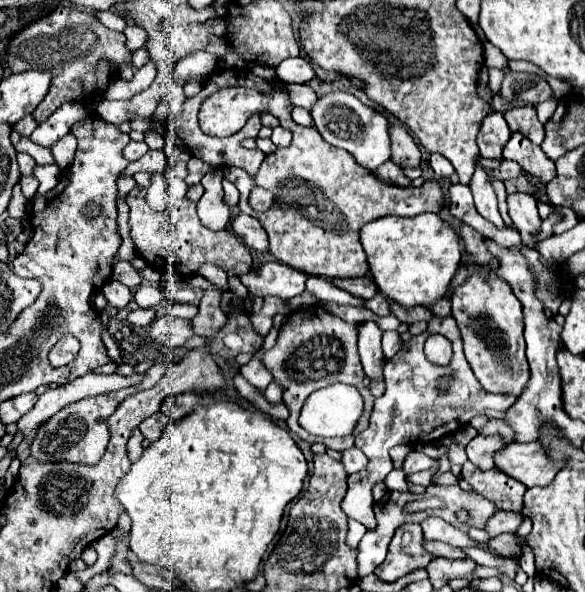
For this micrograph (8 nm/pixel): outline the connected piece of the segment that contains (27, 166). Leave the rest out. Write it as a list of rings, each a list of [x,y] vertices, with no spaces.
[[[17,154],[17,162],[19,162],[19,170],[21,170],[23,176],[33,176],[33,170],[35,170],[37,162],[35,162],[31,156],[27,156],[27,154]]]

